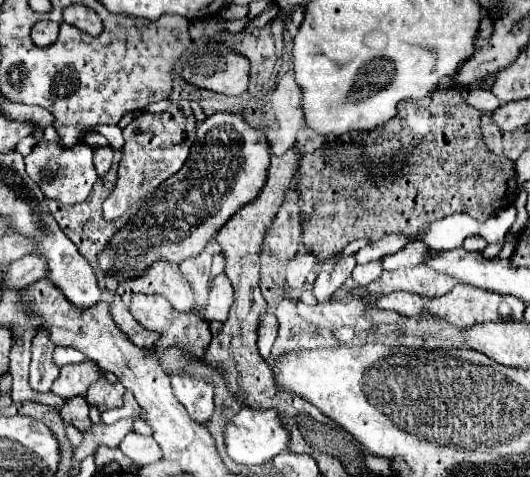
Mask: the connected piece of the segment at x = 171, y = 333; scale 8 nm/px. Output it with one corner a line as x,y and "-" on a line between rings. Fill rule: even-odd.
133,296
131,298
131,314
135,316
135,320
139,320
139,324
143,324
145,328
149,330
155,330
155,332
161,332
161,338
157,342
157,348
159,352
163,352
167,346
181,346
181,348
187,348
195,354
203,354
205,348
209,346
211,342
211,330
209,330
209,324
203,322
199,316
195,314
181,314
181,312
175,312
171,308
171,304
167,302
167,298
163,296

